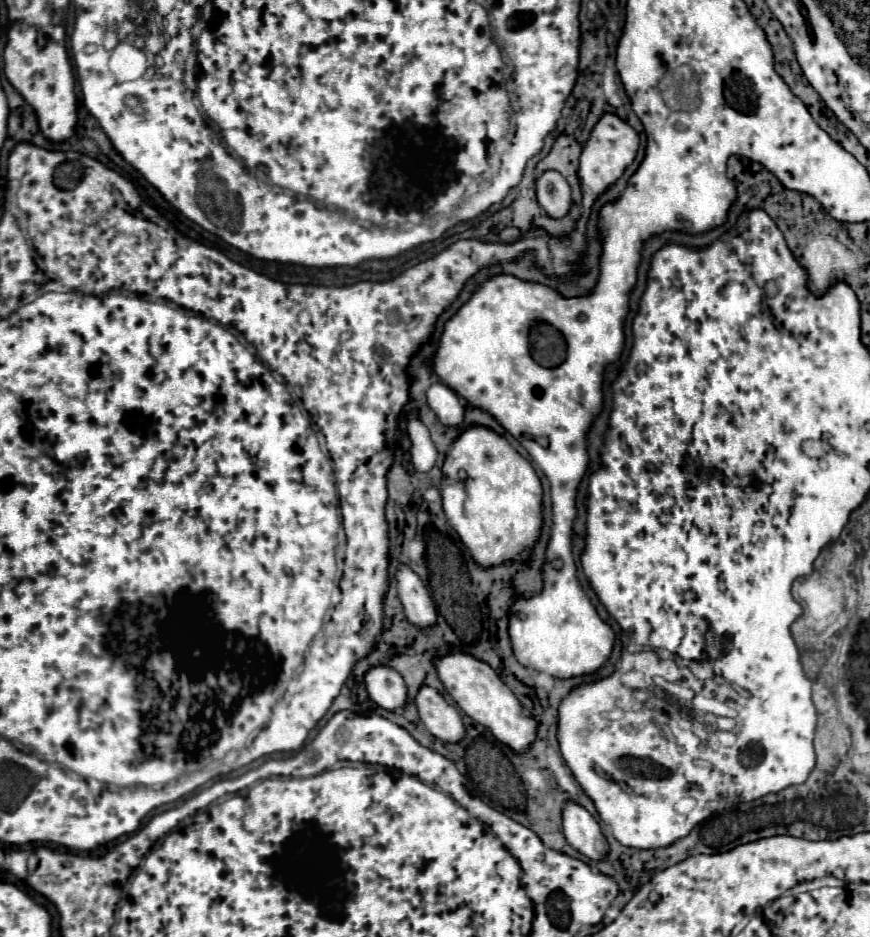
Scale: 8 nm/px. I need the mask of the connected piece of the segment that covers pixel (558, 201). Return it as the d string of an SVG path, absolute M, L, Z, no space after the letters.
M545 170L537 178L537 200L549 216L565 216L571 206L571 188L565 176L557 170Z

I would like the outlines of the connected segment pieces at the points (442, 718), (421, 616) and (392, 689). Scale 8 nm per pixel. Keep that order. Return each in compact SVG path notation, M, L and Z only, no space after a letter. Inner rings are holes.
M421 686L415 696L417 712L427 730L443 742L459 742L465 736L459 712L431 686Z
M399 564L395 580L397 580L397 594L409 622L419 628L431 626L431 622L435 622L435 604L431 602L431 596L427 594L427 588L423 586L421 578L409 566Z
M373 666L363 674L363 682L375 704L387 710L395 710L405 704L407 686L397 670L389 666Z

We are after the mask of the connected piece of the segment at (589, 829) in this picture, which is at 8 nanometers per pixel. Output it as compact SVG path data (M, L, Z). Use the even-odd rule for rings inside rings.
M573 800L563 804L563 834L573 848L591 860L601 860L609 852L609 844L601 834L597 820Z

